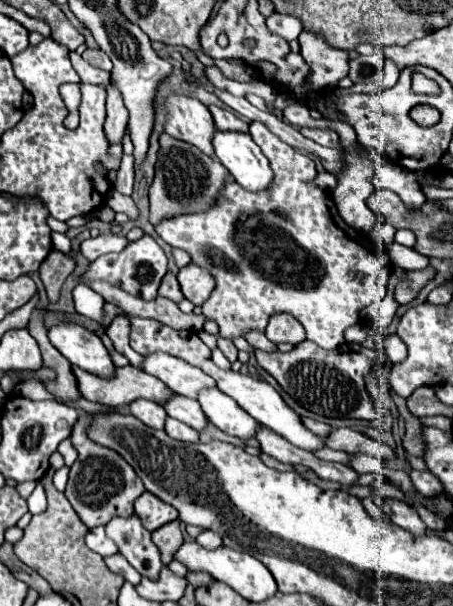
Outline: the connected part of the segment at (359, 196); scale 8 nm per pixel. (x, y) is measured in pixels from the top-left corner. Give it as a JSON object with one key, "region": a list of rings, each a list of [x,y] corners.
{"region":[[[334,122],[334,130],[338,132],[340,140],[342,140],[342,150],[344,150],[344,156],[346,156],[346,162],[348,162],[348,168],[346,172],[342,172],[338,176],[338,186],[336,190],[332,192],[332,198],[334,198],[334,204],[338,208],[338,214],[346,220],[346,224],[358,232],[374,232],[376,226],[380,224],[380,218],[366,206],[366,198],[372,194],[374,190],[374,184],[372,184],[372,178],[376,174],[376,168],[374,164],[368,160],[368,158],[362,158],[356,154],[354,150],[354,142],[356,142],[356,134],[354,134],[354,128],[346,122]]]}

